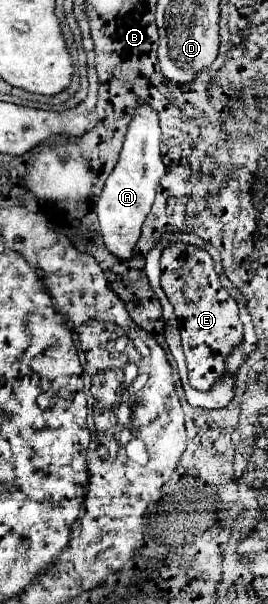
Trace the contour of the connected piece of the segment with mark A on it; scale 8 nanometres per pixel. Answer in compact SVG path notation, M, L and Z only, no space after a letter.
M137 99L133 109L131 123L127 127L125 143L119 155L119 161L113 173L107 177L101 199L97 203L99 227L105 241L105 247L117 255L119 259L129 259L131 251L141 235L141 225L151 211L155 201L155 191L165 175L165 165L161 161L161 129L159 129L159 115L157 111L143 99Z

